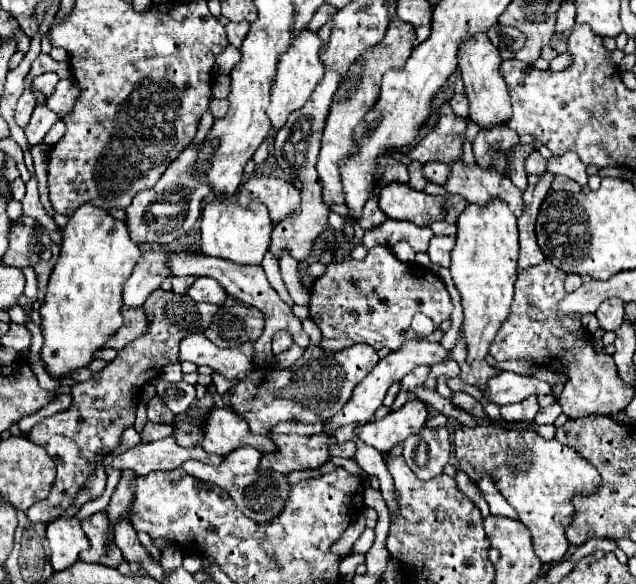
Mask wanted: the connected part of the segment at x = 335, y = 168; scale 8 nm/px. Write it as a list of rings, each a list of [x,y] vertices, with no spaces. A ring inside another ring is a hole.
[[[393,18],[391,26],[387,26],[387,32],[385,32],[385,38],[381,40],[381,44],[375,46],[373,50],[365,52],[361,56],[361,60],[355,62],[355,66],[351,68],[351,78],[359,80],[359,86],[353,88],[353,84],[349,84],[349,80],[347,80],[335,94],[335,100],[331,104],[331,114],[327,118],[327,126],[323,132],[321,154],[317,160],[317,172],[323,180],[323,202],[325,204],[343,204],[345,202],[341,176],[339,176],[339,160],[343,160],[355,152],[355,144],[353,144],[355,126],[361,124],[363,116],[375,106],[375,102],[379,98],[379,86],[381,86],[383,74],[389,68],[403,66],[403,62],[407,62],[413,46],[415,46],[415,30],[411,30],[411,26],[407,26],[407,22],[399,22],[399,18]],[[343,96],[349,96],[349,100],[343,100]]]

